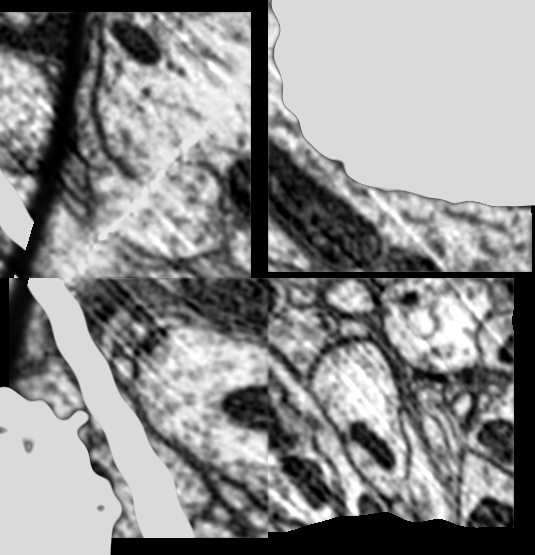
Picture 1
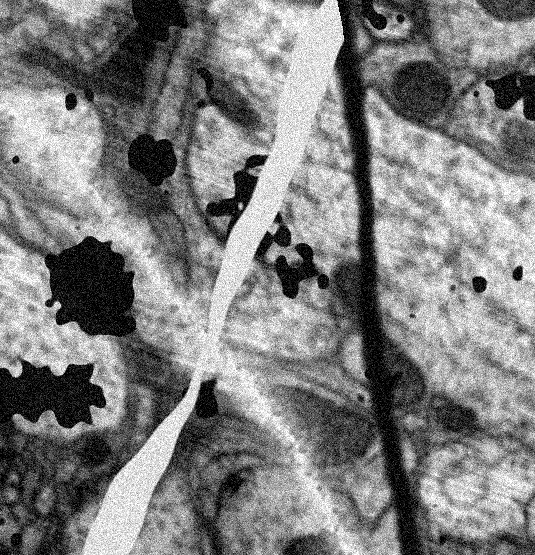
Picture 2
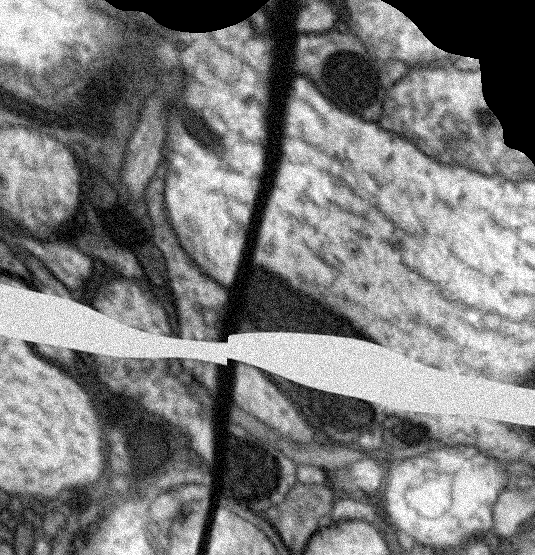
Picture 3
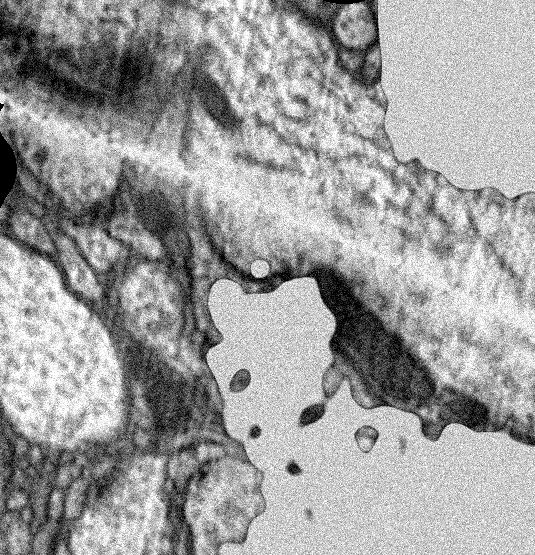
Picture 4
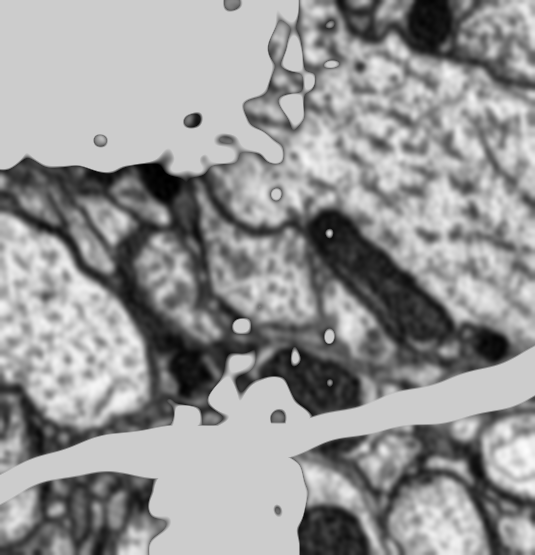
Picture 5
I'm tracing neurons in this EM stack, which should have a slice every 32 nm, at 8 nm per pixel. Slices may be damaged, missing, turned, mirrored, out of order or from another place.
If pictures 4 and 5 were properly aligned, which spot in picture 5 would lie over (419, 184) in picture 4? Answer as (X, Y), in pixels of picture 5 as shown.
(433, 123)

